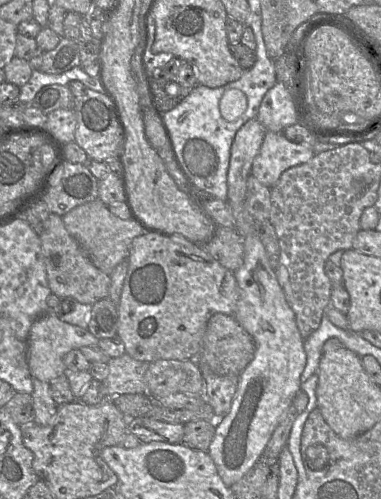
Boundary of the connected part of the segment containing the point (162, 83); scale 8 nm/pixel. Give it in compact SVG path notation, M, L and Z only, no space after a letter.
M175 57L166 65L157 67L150 81L150 101L161 117L198 85L193 67L187 61Z

